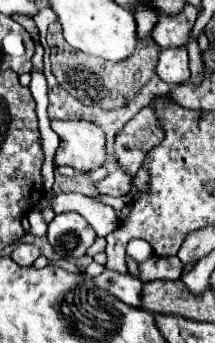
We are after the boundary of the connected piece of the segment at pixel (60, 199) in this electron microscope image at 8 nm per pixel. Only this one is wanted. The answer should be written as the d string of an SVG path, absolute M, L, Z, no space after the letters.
M57 194L55 198L43 198L39 200L39 204L35 206L37 212L41 212L45 206L51 206L55 214L61 212L79 212L97 232L97 236L107 236L109 232L113 232L119 224L117 214L111 206L95 202L93 198L87 198L83 194Z

